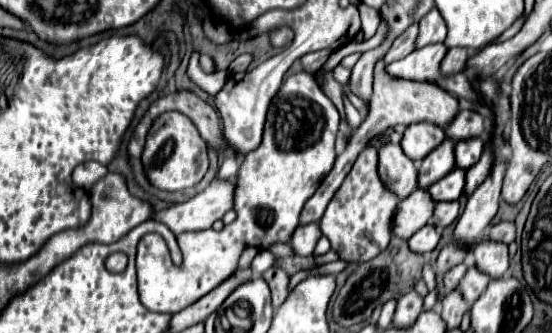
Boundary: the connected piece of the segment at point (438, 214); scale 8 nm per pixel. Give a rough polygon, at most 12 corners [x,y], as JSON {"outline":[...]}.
{"outline":[[436,203],[434,225],[448,227],[458,219],[460,203]]}

